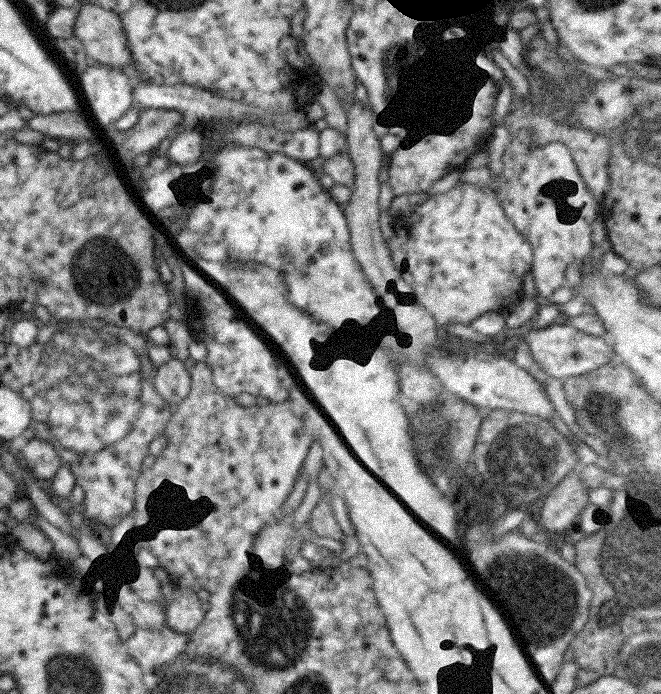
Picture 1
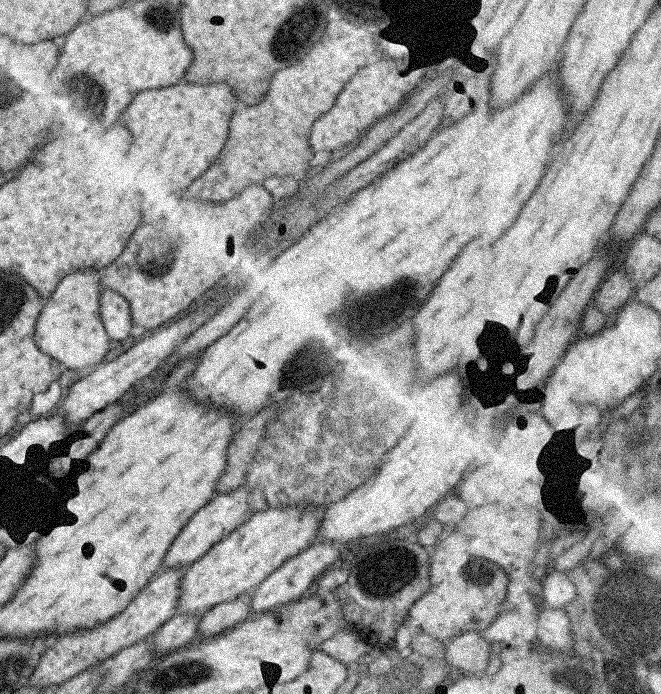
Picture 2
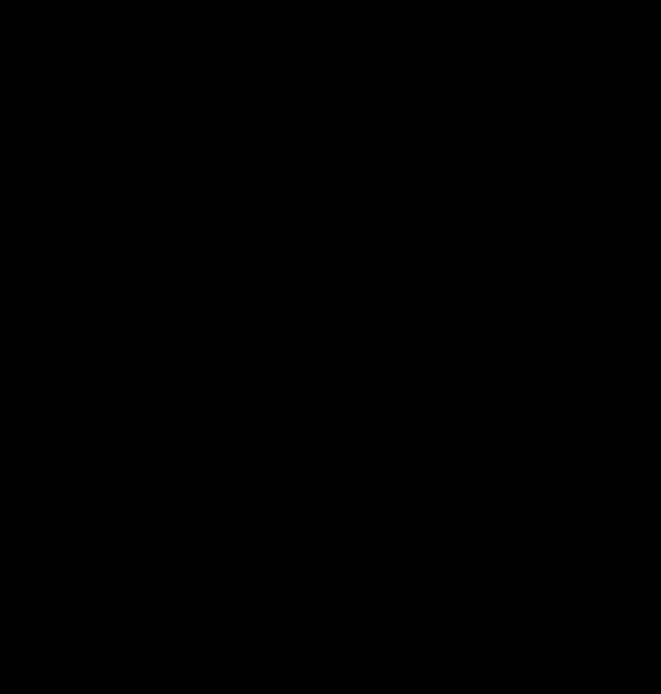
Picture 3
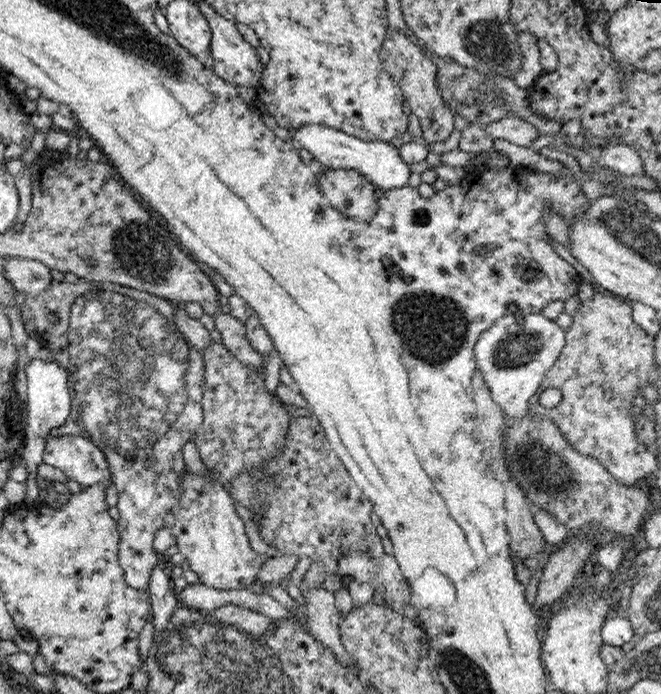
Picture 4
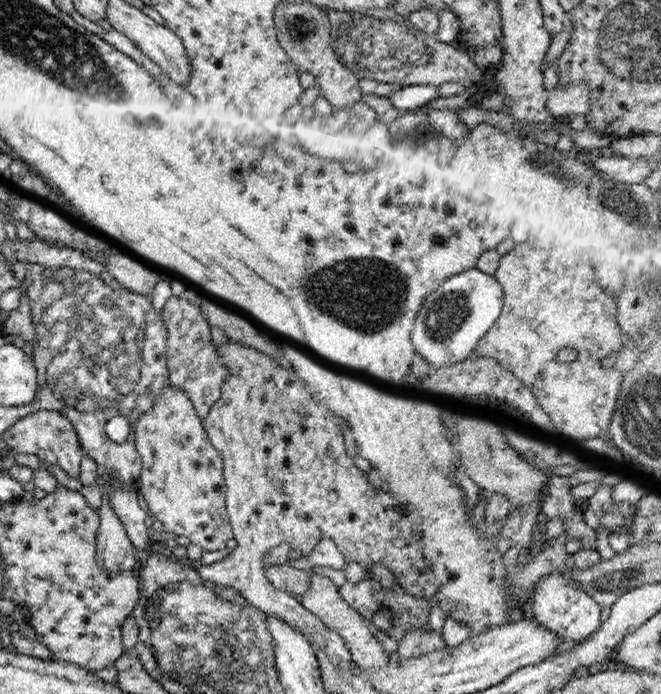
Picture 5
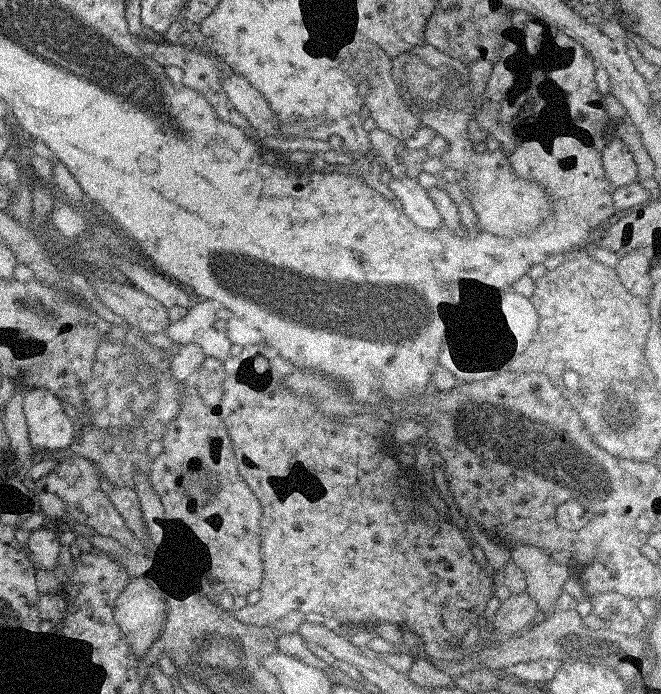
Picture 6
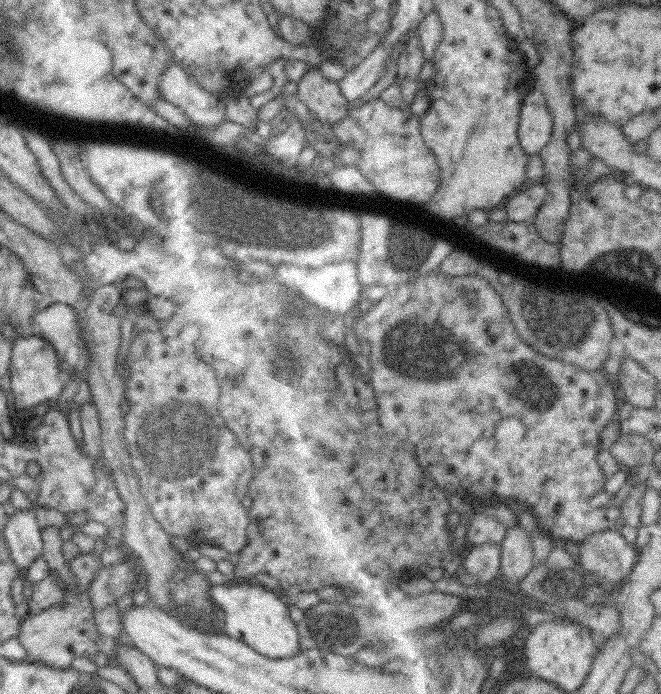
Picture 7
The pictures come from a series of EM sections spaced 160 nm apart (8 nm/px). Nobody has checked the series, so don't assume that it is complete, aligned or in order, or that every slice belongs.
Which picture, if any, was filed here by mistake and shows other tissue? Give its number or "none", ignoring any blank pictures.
2

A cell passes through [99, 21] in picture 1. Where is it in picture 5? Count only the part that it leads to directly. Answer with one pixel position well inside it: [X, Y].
[163, 48]

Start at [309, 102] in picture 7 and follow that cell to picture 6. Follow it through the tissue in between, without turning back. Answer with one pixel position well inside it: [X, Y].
[391, 112]

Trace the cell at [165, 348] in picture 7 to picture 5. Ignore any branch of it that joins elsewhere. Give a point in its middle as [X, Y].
[181, 475]

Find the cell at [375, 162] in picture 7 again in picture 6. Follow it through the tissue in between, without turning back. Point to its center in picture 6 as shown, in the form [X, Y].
[506, 206]

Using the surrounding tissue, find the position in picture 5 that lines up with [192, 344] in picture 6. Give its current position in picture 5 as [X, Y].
[162, 290]

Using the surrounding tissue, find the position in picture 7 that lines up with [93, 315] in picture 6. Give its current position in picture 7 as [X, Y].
[40, 255]

